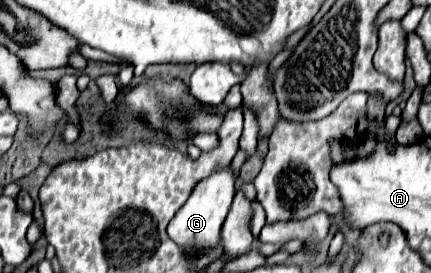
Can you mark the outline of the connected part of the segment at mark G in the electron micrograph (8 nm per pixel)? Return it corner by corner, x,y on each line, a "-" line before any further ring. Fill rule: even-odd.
224,166
224,168
216,168
208,178
200,180
196,184
196,188
192,190
190,198
186,200
186,204
176,212
176,216
170,220
168,224
168,236
180,244
180,246
204,246
204,248
212,248
220,242
220,230
224,224
224,218
230,210
232,198
236,194
234,188
234,172
232,166

